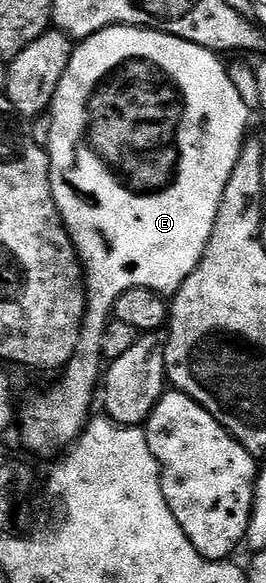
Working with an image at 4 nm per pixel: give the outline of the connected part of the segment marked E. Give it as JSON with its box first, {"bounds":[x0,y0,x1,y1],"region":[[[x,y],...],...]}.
{"bounds":[18,27,249,456],"region":[[[107,27],[94,33],[89,39],[81,39],[75,44],[70,65],[66,73],[62,73],[58,93],[54,93],[54,101],[50,108],[52,116],[50,141],[46,150],[50,165],[50,185],[56,208],[62,217],[64,227],[68,230],[72,244],[76,247],[76,252],[80,254],[80,265],[84,269],[88,308],[84,314],[82,333],[78,337],[78,349],[74,349],[74,357],[70,357],[67,367],[63,368],[61,375],[64,376],[49,391],[34,396],[25,407],[23,404],[18,415],[18,427],[20,423],[25,445],[40,455],[55,456],[71,447],[84,431],[84,426],[88,424],[93,414],[92,398],[95,397],[96,386],[100,383],[100,370],[106,367],[106,361],[102,357],[102,333],[106,333],[106,325],[110,321],[118,297],[135,287],[148,287],[159,293],[167,293],[166,291],[175,293],[186,281],[186,277],[194,273],[198,261],[204,255],[206,245],[210,241],[210,233],[214,229],[214,221],[218,217],[218,205],[222,201],[226,181],[230,181],[230,173],[234,173],[234,165],[238,165],[238,153],[249,134],[248,107],[243,99],[245,96],[231,80],[225,61],[223,63],[220,59],[223,58],[217,52],[207,51],[204,47],[168,35],[165,31],[150,31],[147,27]]]}

